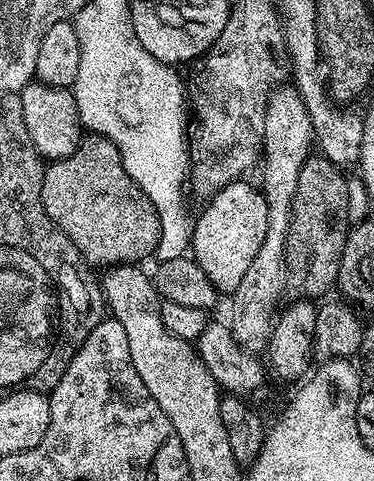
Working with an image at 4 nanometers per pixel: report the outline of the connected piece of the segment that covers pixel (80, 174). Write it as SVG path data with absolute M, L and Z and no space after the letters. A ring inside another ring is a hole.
M87 133L72 156L51 161L43 169L43 206L87 267L142 264L157 251L160 216L122 167L116 146L99 134Z

